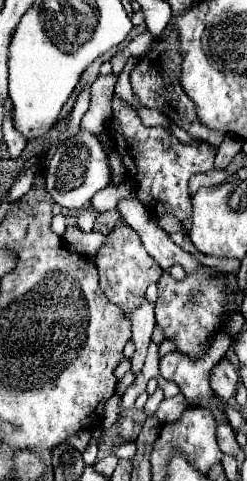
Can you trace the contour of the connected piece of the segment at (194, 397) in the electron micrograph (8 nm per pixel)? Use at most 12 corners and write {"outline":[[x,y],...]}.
{"outline":[[225,331],[201,357],[173,351],[161,375],[177,383],[187,401],[209,409],[219,423],[209,371],[231,347]]}

